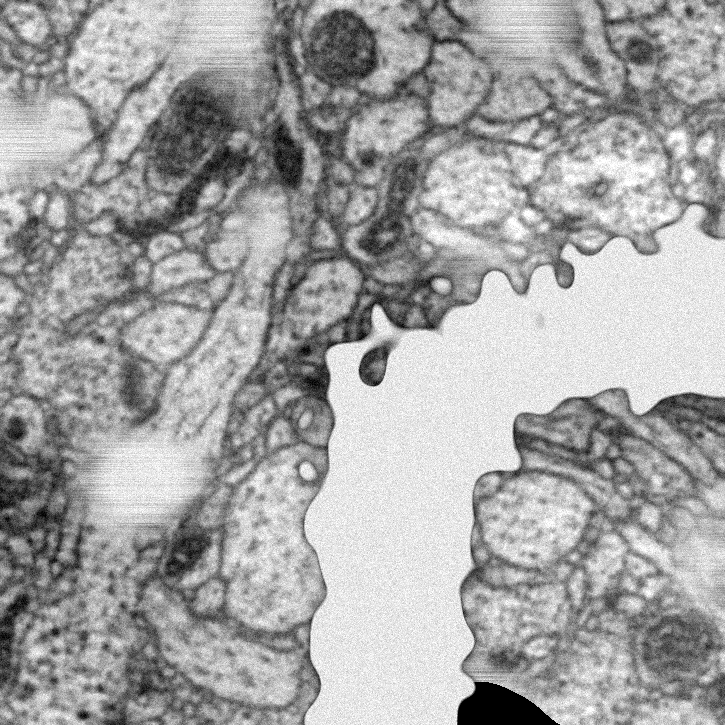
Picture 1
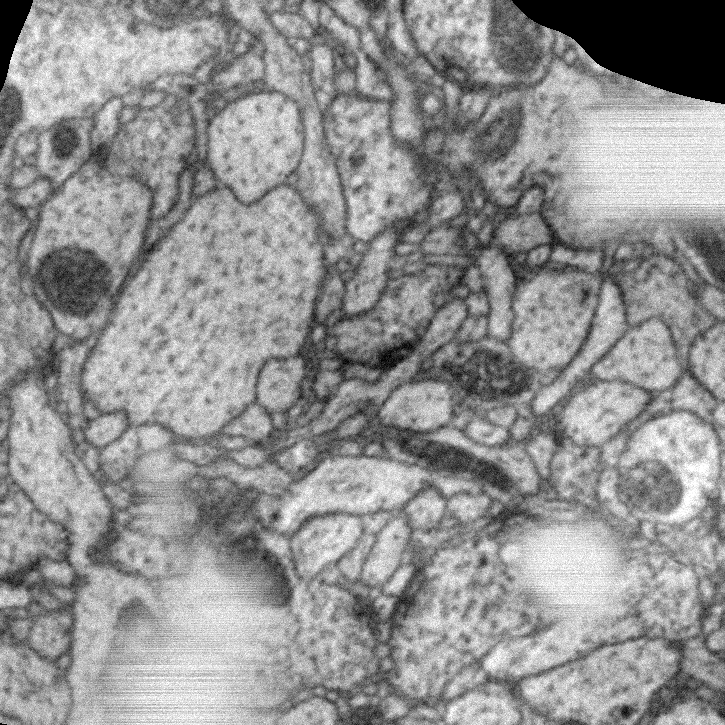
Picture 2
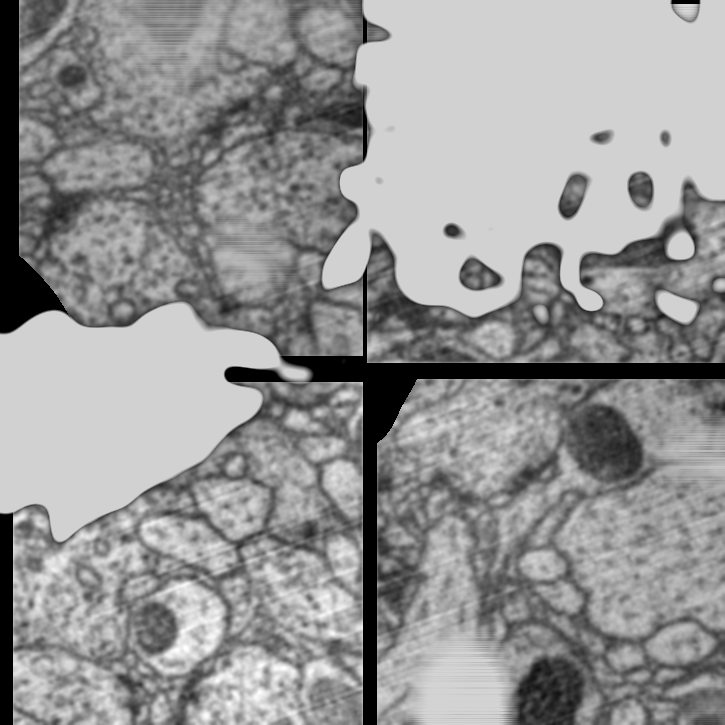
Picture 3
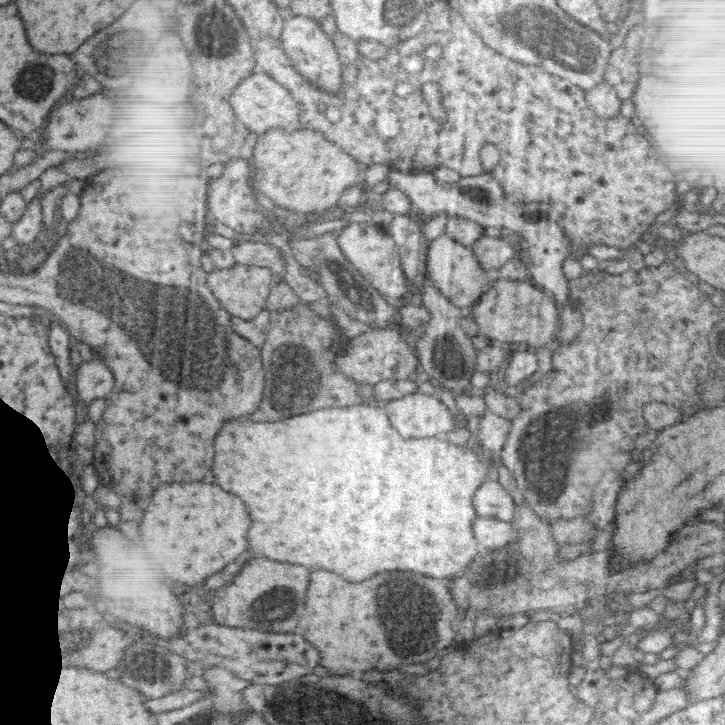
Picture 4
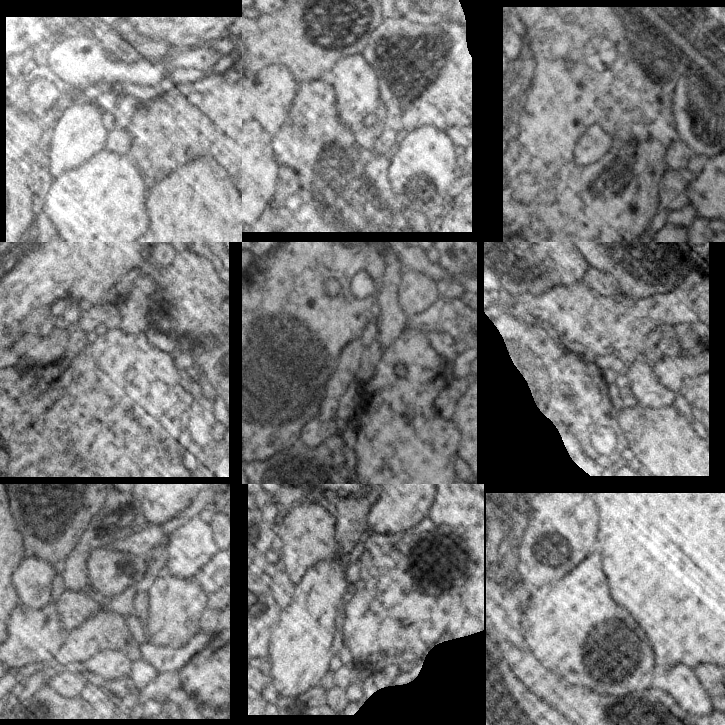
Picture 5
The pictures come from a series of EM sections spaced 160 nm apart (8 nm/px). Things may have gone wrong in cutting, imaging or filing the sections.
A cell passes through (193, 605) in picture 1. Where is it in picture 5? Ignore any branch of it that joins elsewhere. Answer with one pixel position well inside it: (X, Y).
(682, 683)

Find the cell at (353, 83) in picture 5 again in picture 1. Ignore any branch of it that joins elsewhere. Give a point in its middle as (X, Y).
(381, 129)

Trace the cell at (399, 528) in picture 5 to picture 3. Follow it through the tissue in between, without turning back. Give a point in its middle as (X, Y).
(239, 273)

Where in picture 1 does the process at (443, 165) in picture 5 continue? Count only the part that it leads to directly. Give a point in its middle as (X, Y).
(368, 37)

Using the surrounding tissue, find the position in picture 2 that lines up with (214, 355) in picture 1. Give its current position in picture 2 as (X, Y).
(311, 508)

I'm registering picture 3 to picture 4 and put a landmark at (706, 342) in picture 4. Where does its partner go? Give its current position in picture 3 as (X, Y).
(106, 85)

